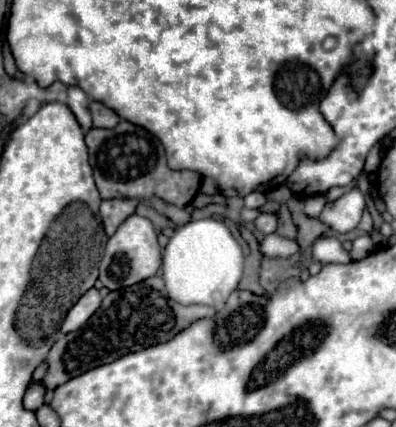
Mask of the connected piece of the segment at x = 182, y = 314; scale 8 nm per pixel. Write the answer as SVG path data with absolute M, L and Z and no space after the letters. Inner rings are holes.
M158 275L150 277L148 281L136 283L128 289L110 291L104 297L102 307L86 321L82 329L64 335L52 345L46 359L48 371L42 379L42 385L46 389L56 389L68 379L78 377L94 367L112 363L128 353L142 351L158 343L166 343L172 337L176 337L180 331L190 327L192 323L214 315L216 315L214 307L184 307L172 301L166 293L164 279ZM148 285L150 285L150 295L148 295Z

